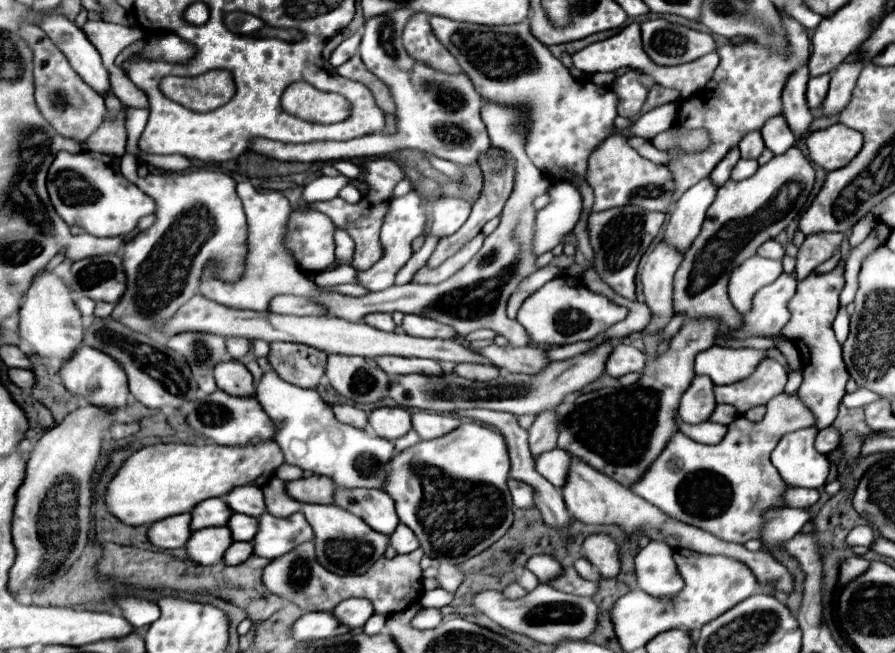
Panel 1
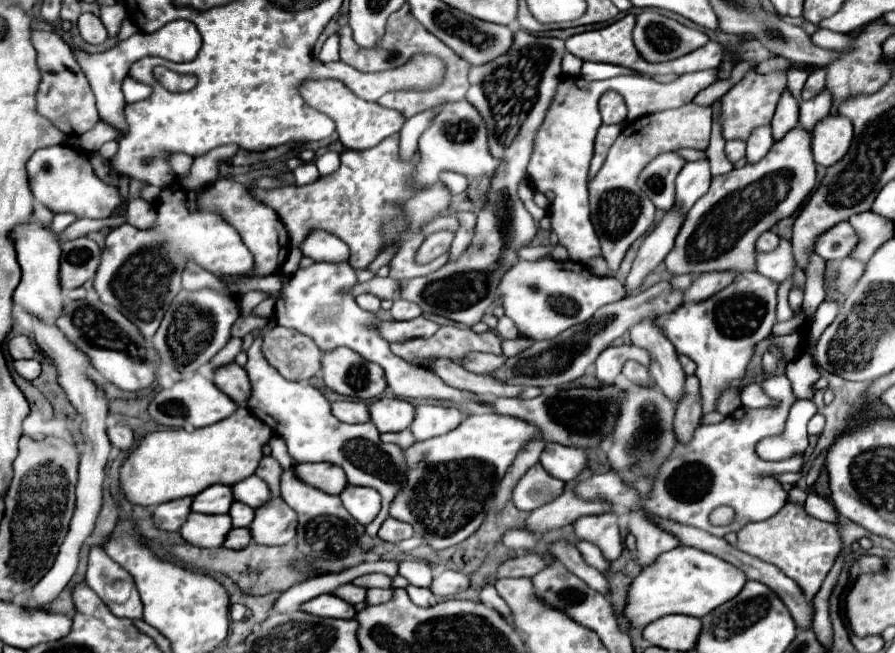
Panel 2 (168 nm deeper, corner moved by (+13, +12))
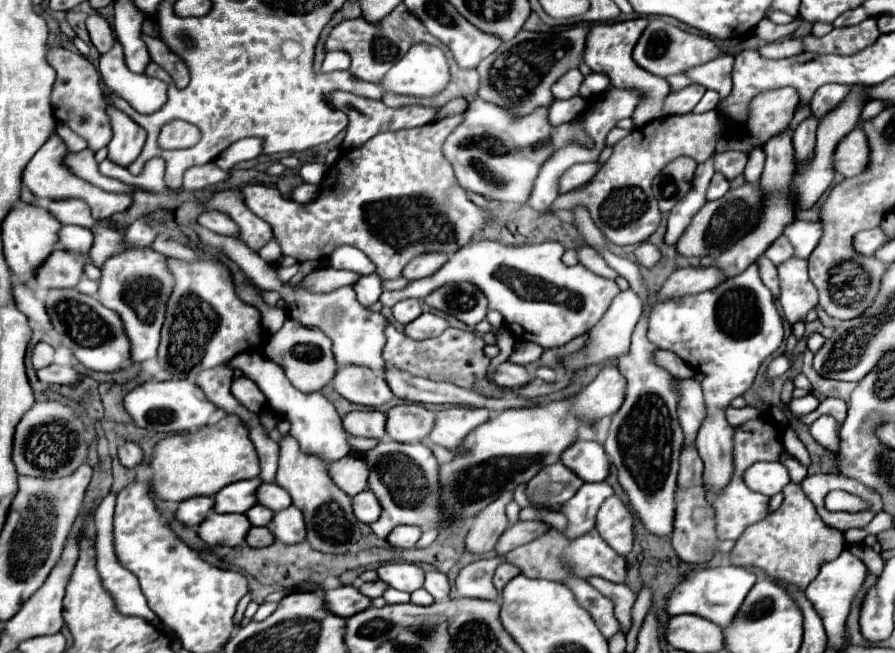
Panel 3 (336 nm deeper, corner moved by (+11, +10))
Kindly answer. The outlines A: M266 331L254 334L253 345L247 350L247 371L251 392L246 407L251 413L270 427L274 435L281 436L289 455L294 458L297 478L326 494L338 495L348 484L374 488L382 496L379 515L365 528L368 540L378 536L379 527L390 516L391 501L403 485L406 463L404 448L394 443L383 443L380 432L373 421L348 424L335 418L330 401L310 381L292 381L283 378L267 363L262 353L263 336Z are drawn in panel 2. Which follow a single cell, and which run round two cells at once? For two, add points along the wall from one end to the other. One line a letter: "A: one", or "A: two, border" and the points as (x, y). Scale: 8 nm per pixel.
A: two, border (296, 464), (321, 461), (334, 463), (342, 470), (347, 482)

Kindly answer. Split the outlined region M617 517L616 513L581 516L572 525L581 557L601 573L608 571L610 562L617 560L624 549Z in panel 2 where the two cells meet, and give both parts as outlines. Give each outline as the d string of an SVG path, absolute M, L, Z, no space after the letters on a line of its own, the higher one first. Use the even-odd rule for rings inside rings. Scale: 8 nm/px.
M616 513L581 516L572 525L576 543L590 542L599 548L607 561L617 560L624 549L624 534L619 534L617 517L620 516Z
M587 541L580 542L577 545L581 557L588 566L596 568L596 570L599 570L601 573L608 571L610 561L607 561L607 559L601 555L599 548L596 548L594 544Z

